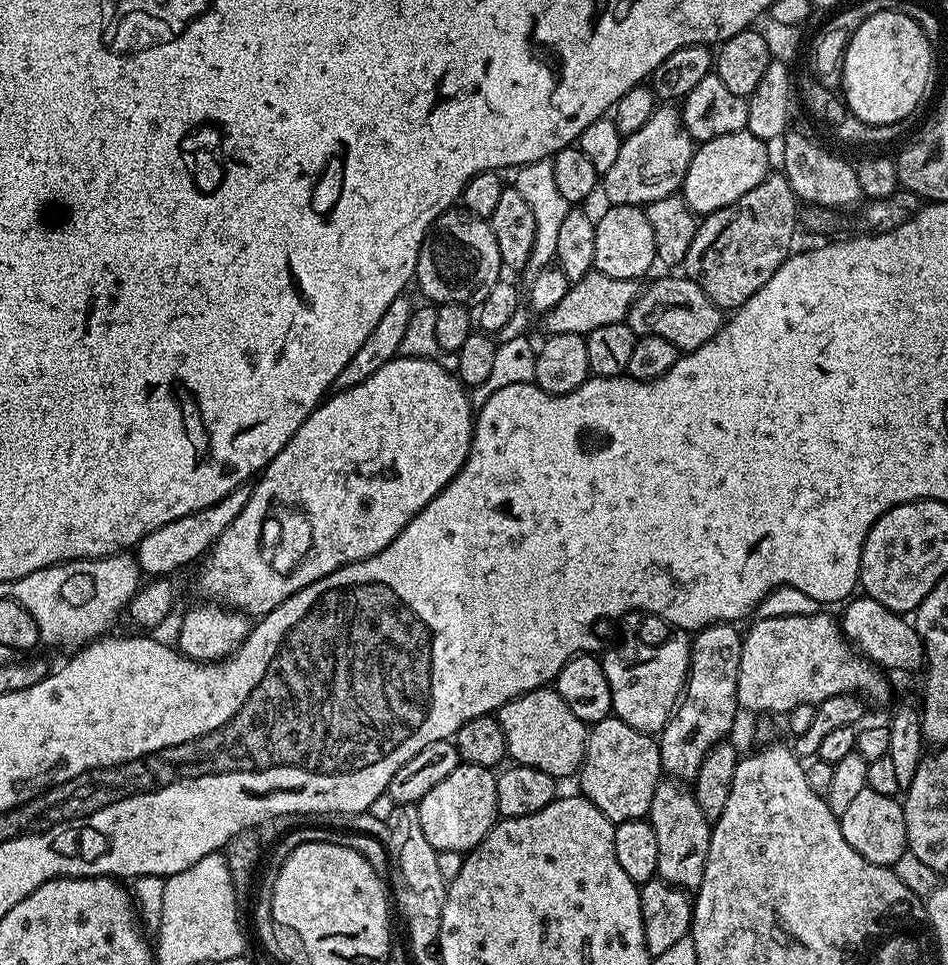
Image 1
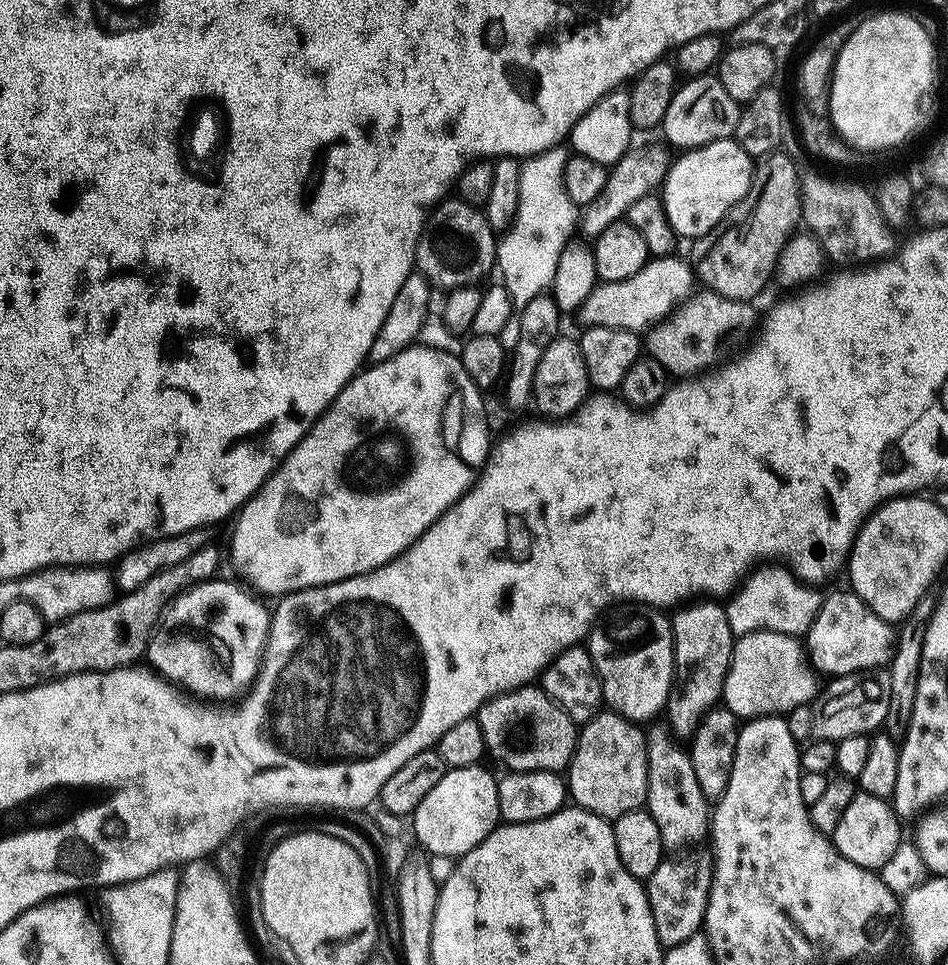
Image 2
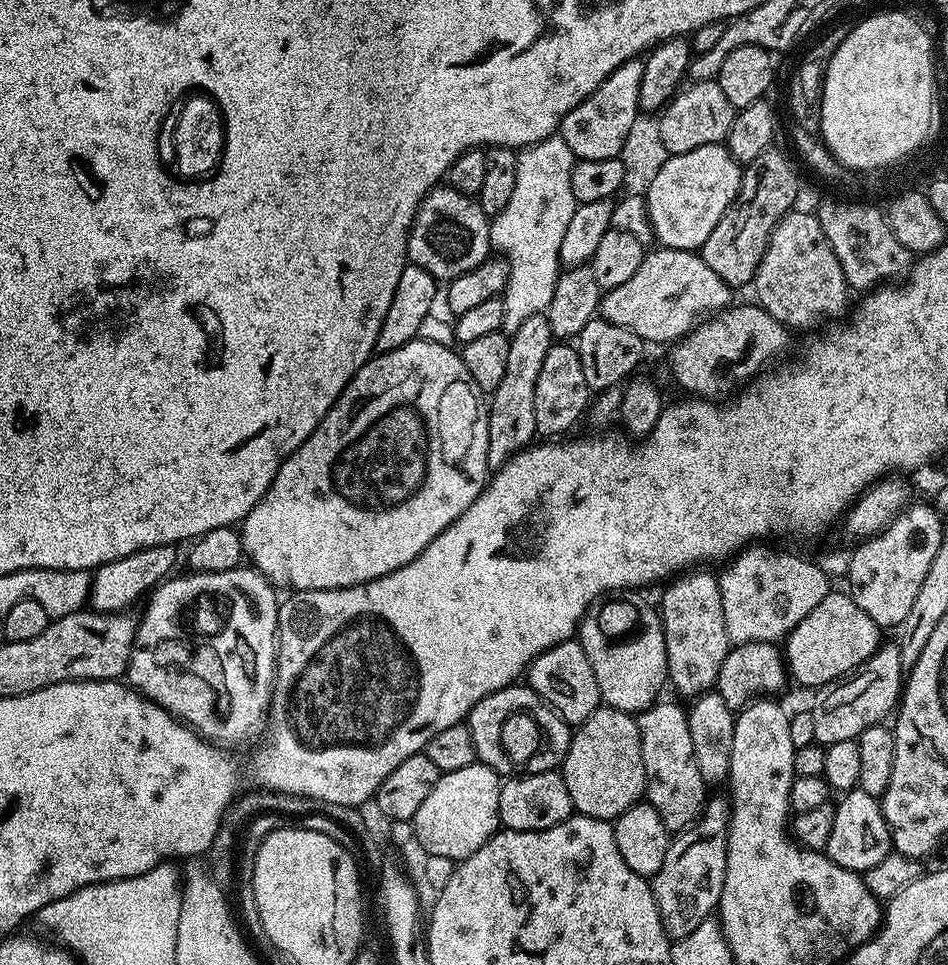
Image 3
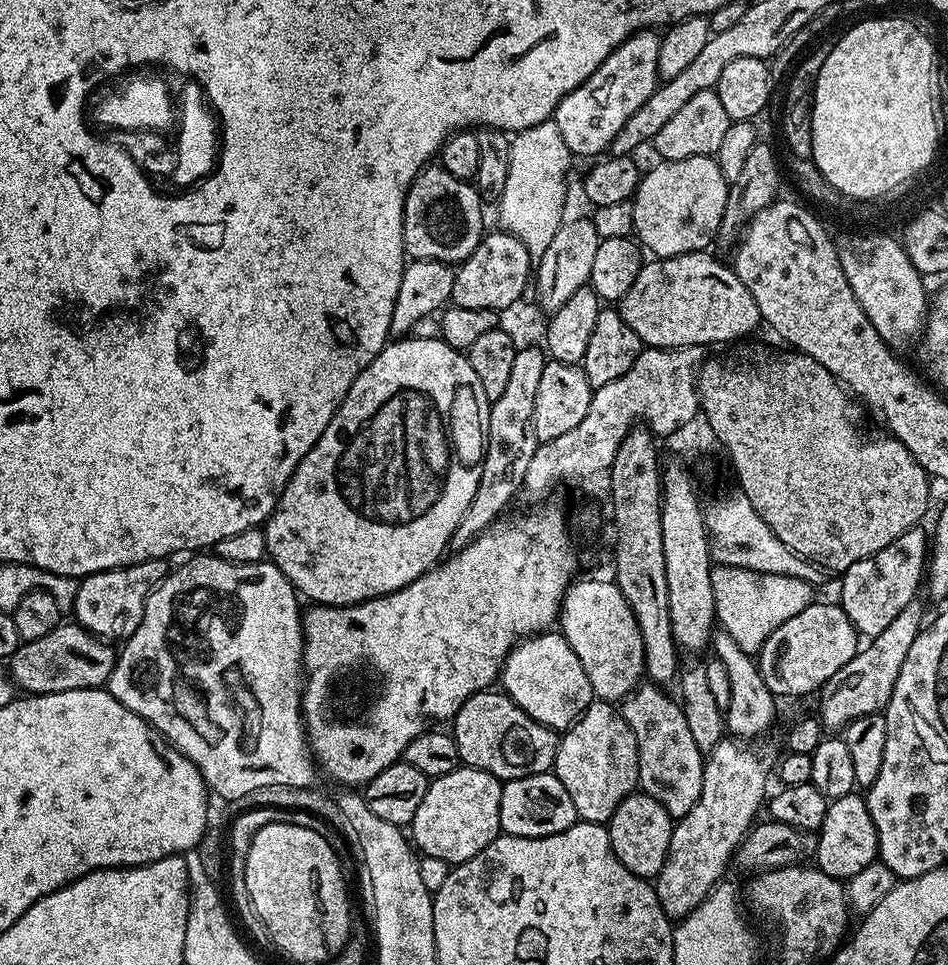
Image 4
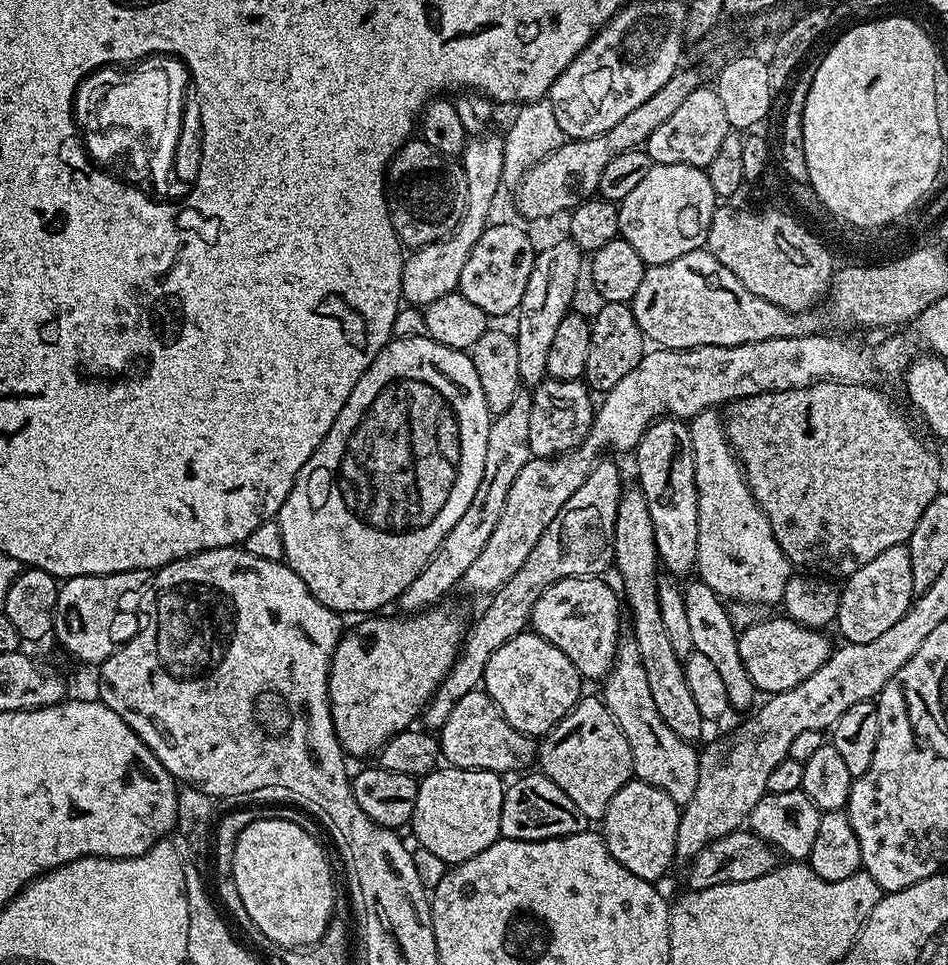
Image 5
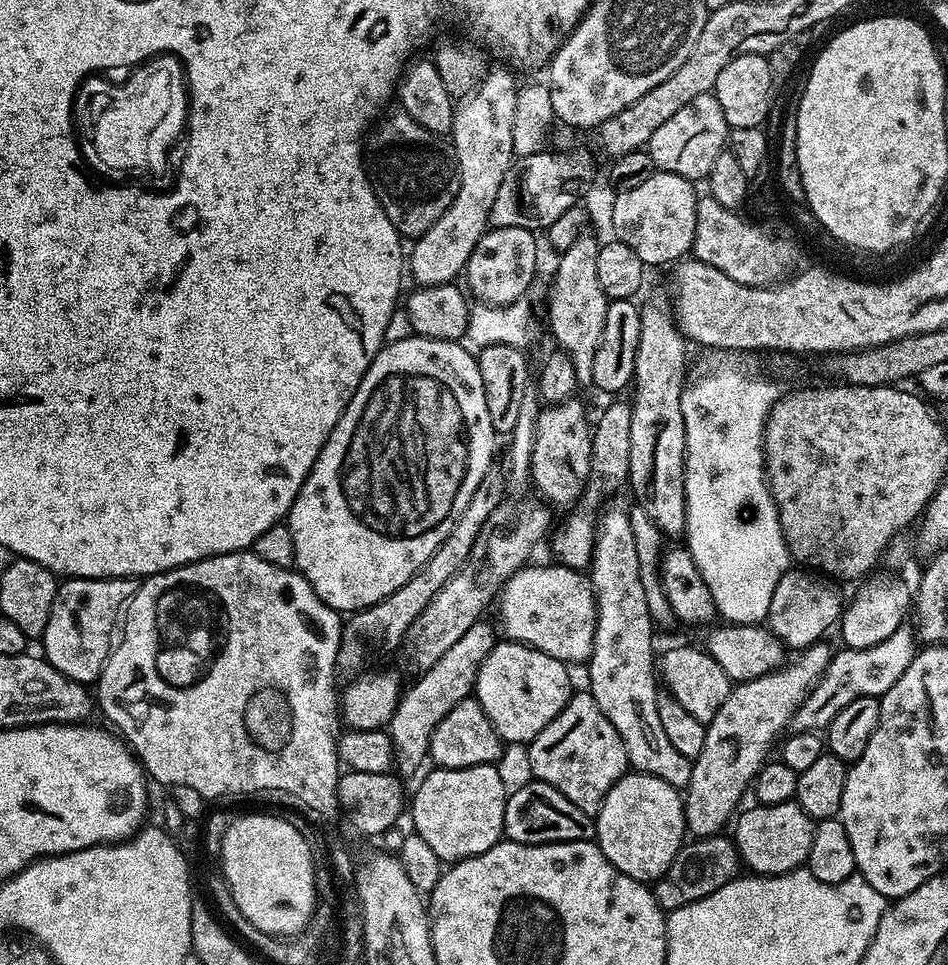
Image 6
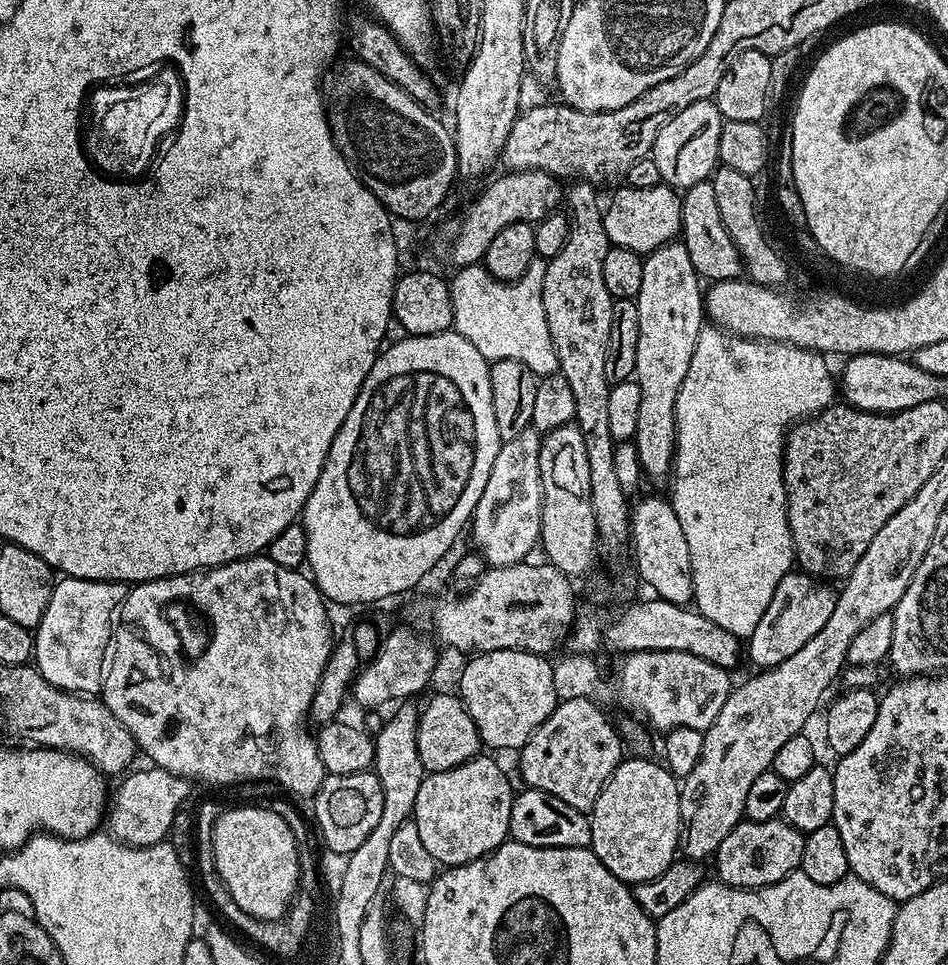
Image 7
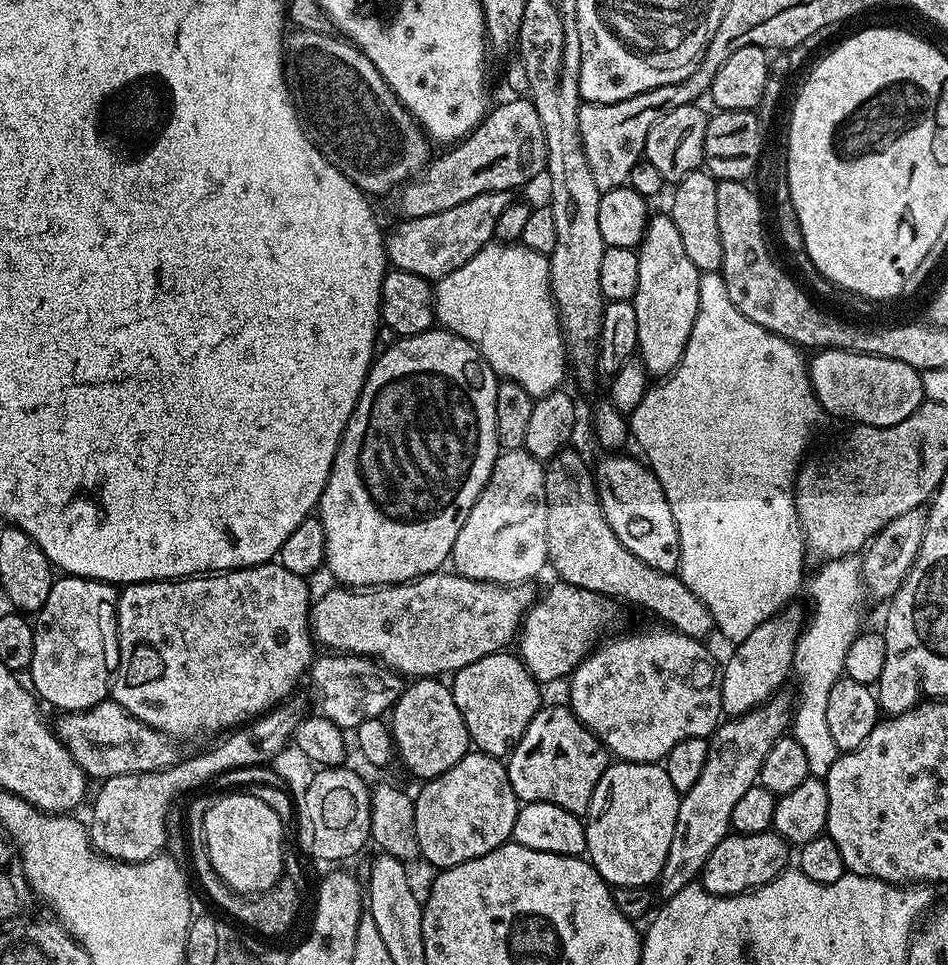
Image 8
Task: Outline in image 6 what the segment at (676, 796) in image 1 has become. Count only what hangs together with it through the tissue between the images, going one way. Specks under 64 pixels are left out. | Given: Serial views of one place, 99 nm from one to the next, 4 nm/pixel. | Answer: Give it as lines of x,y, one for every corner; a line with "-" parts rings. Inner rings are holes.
609,503
599,513
596,521
596,545
592,551
590,579
596,594
596,630
592,656
586,662
588,668
587,691
591,692
594,702
598,702
598,710
610,718
610,726
618,730
618,738
626,746
628,767
633,772
645,772
654,778
662,778
662,782
670,782
670,786
687,789
692,773
692,761
687,760
673,744
667,740
662,730
662,722
658,719
656,698
658,695
658,656
652,653
652,631
649,607
646,606
646,595
639,577
637,547
634,546
634,535
630,528
628,508
625,505

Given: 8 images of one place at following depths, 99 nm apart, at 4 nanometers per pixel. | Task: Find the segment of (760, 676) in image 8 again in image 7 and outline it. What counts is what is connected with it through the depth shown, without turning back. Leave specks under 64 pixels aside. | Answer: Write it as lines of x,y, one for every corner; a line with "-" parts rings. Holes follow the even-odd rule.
800,570
790,571
783,576
775,587
774,597
766,612
746,642
746,656
756,665
754,667
763,670
780,664
826,626
827,619
834,612
838,595
834,588
832,590
826,584
829,583

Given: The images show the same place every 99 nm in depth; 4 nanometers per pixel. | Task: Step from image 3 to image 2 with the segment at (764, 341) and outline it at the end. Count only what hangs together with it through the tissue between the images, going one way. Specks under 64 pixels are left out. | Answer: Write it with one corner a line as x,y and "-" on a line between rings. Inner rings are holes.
693,291
675,305
663,320
657,320
643,333
643,347
647,355
662,362
664,369
673,377
686,378
691,374
701,373
716,362
716,351
731,332
751,326
752,319
756,316
752,307
751,303
731,300
716,292

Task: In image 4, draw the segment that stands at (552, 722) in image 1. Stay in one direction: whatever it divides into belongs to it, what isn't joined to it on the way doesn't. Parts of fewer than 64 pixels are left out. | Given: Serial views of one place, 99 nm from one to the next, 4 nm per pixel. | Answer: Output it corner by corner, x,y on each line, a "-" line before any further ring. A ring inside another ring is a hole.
500,690
475,692
470,698
466,698
466,702
456,711
455,717
451,721
450,731
452,737
456,739
461,765
490,772
501,782
547,772
556,762
557,733
551,728
534,722
534,718
530,718
530,714
526,714
526,710
519,708
508,695

